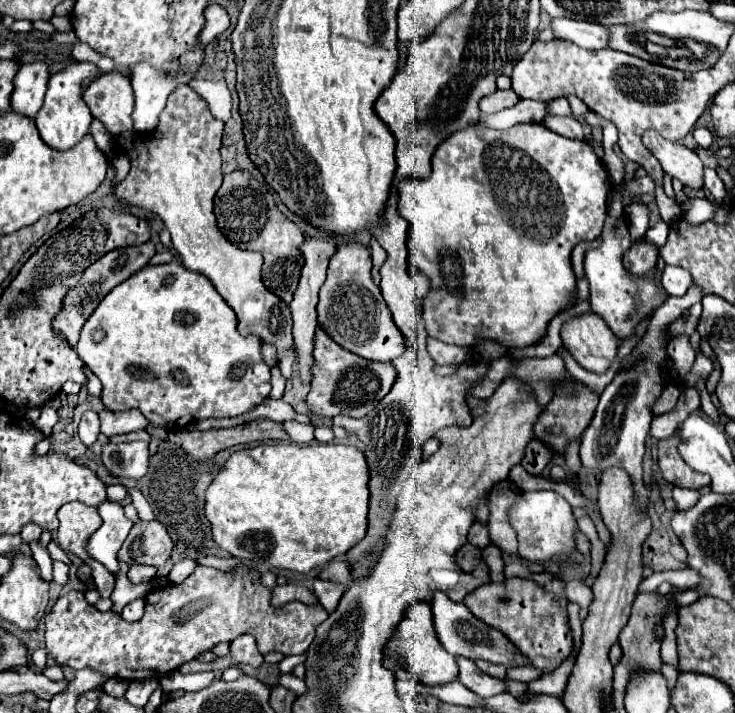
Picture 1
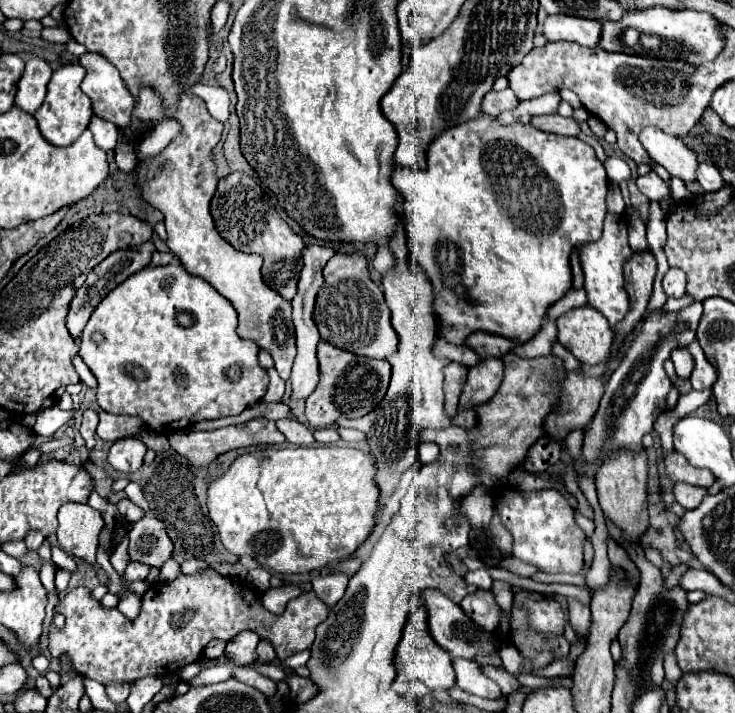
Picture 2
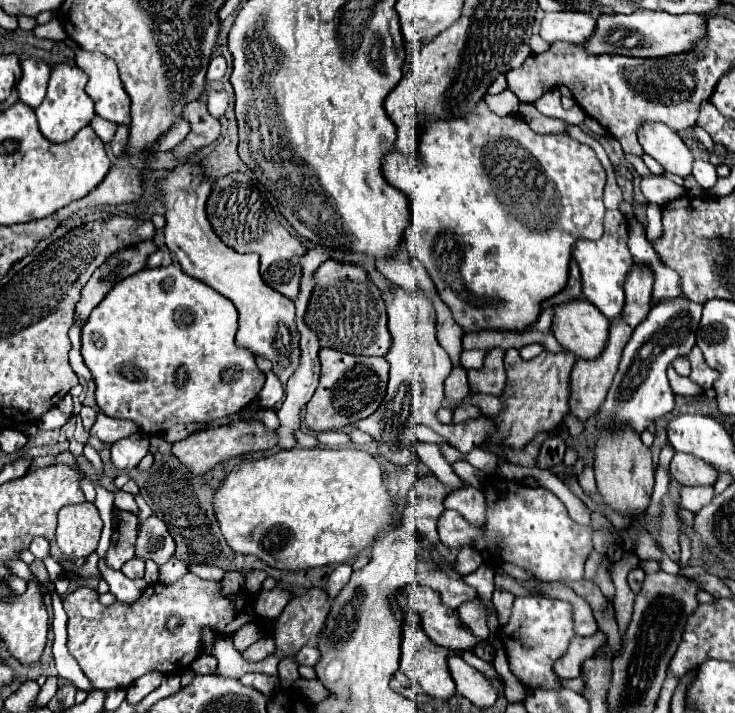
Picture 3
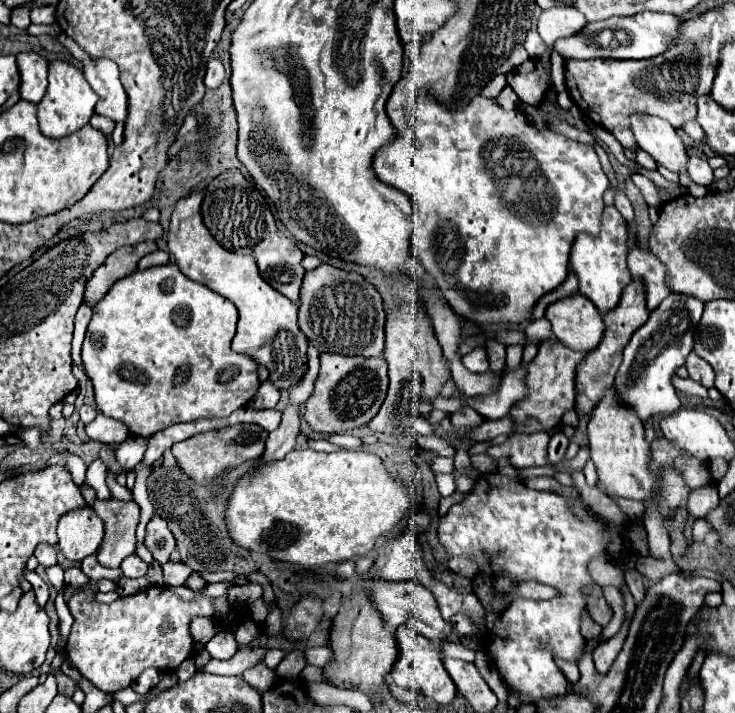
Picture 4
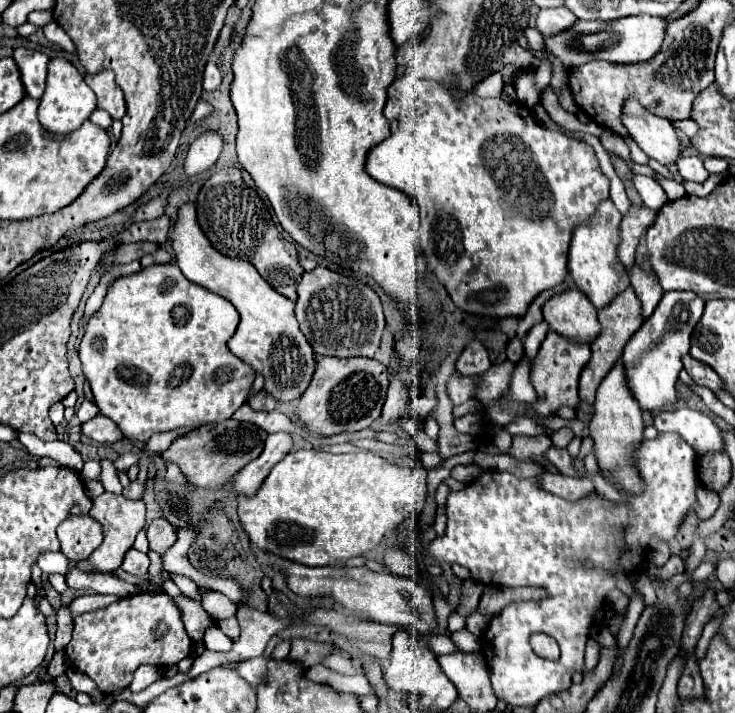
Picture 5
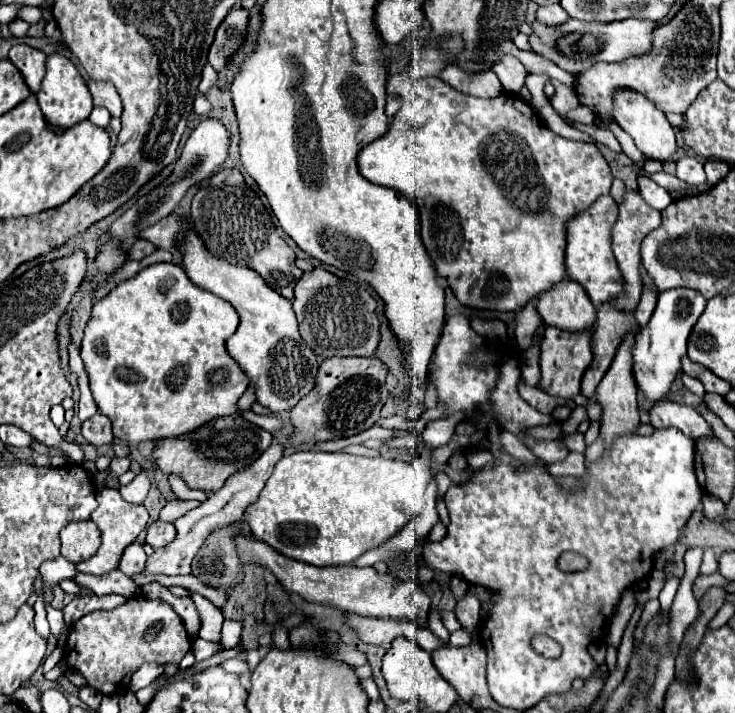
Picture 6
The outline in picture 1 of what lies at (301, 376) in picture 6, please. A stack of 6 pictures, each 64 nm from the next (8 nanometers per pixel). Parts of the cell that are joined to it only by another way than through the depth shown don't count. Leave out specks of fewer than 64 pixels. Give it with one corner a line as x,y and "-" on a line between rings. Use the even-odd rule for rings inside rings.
116,70
92,80
84,90
84,100
88,102
92,116
104,122
114,134
120,151
132,158
130,174
114,190
116,200
124,202
126,206
140,206
156,212
164,220
164,226
172,236
172,246
178,252
182,264
188,270
206,276
214,284
220,296
236,312
238,332
242,336
254,334
262,342
276,346
278,368
284,378
291,379
296,354
292,350
294,338
290,308
284,300
264,288
260,278
260,252
248,252
232,246
218,230
212,212
214,194
222,184
222,160
218,150
224,124
210,114
204,98
200,98
188,84
180,84
168,96
168,104
160,114
156,130
139,133
132,128
130,118
134,106
132,86
-
158,130
162,132
160,140
154,138
-
138,136
142,139
137,140

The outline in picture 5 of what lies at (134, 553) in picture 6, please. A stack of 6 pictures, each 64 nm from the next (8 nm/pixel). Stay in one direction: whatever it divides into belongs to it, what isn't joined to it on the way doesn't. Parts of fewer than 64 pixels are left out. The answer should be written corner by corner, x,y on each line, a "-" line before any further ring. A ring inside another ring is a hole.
130,548
124,556
124,562
122,562
122,570
124,572
130,572
130,574
146,574
148,572
148,566
150,566
150,560
144,552
138,552
136,548

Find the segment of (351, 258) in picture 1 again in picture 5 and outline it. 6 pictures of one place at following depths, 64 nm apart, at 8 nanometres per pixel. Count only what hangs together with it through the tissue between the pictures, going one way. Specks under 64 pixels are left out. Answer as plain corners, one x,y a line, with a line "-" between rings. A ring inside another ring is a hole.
324,266
304,272
298,284
296,318
302,334
318,356
366,356
374,358
384,330
384,314
378,294
356,278
342,276

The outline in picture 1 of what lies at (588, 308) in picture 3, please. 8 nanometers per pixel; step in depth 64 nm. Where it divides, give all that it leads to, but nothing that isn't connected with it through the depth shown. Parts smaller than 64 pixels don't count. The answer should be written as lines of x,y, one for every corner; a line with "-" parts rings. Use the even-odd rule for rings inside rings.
594,312
572,316
562,324
562,344
574,360
596,374
602,374
616,356
618,338

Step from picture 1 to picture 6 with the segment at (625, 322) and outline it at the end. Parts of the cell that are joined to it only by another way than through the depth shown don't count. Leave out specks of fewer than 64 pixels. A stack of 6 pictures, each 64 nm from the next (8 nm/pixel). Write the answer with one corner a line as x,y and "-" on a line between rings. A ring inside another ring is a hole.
600,196
590,208
566,222
566,274
582,284
594,306
608,302
622,290
622,276
610,248
610,228
618,216
612,196

